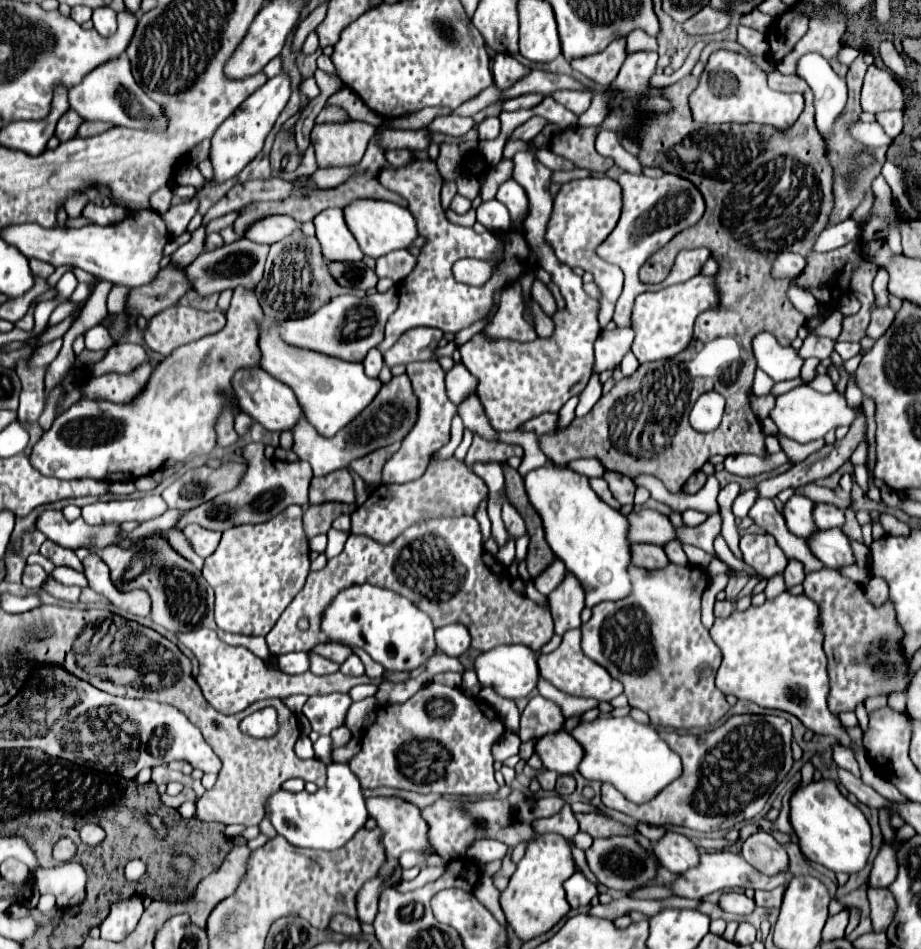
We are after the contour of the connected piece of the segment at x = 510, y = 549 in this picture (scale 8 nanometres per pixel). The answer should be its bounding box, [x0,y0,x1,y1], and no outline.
[496,538,514,568]

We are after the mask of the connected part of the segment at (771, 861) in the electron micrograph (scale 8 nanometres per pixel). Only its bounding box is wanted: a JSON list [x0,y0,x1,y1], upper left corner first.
[740,832,788,874]

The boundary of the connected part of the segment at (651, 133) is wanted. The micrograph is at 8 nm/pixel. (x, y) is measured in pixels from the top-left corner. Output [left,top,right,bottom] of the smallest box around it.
[538,70,886,492]

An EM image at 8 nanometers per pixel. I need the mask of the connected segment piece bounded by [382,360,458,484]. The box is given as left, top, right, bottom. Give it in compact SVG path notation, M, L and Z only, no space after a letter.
M437 360L410 363L406 366L406 373L412 380L414 392L420 400L420 414L416 426L410 434L402 440L400 450L386 462L382 470L382 484L404 484L420 478L428 466L428 458L432 452L440 450L450 440L450 422L452 416L458 412L456 404L452 404L446 396L444 388L444 370Z

